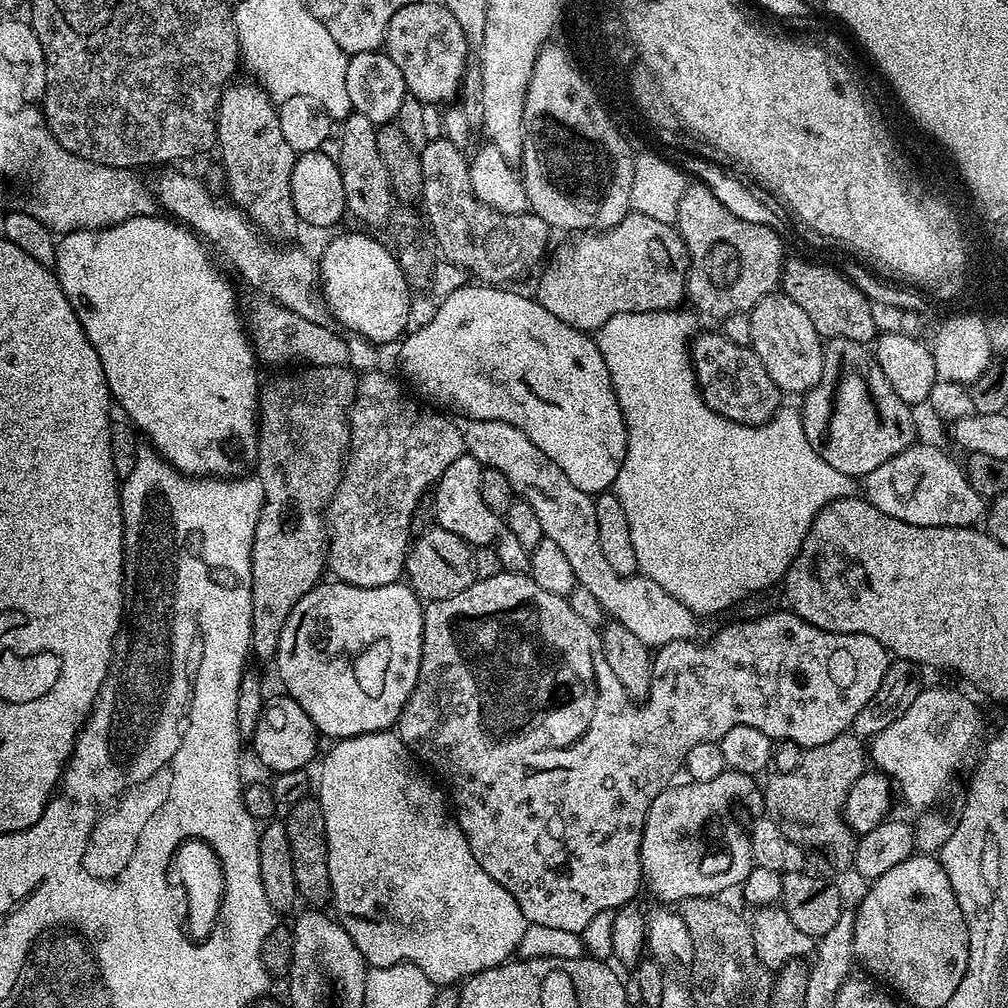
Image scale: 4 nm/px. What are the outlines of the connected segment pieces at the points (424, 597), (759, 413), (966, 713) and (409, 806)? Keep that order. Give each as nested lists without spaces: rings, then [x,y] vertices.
[[[439,526],[423,529],[411,541],[408,558],[404,561],[407,583],[411,584],[416,595],[424,602],[454,598],[454,594],[462,594],[462,590],[469,588],[477,579],[472,549],[473,545],[458,538],[458,534],[450,534],[450,530]]]
[[[719,331],[704,332],[693,339],[690,345],[692,369],[696,371],[696,386],[700,397],[722,418],[739,424],[764,424],[771,420],[782,407],[780,388],[766,374],[762,358],[749,346],[730,342]]]
[[[925,687],[902,718],[890,722],[882,734],[871,737],[873,765],[888,777],[899,799],[901,796],[917,810],[932,810],[939,805],[936,803],[940,795],[971,754],[979,736],[980,712],[970,697],[952,688]]]
[[[389,730],[337,740],[333,748],[323,757],[324,765],[320,768],[318,799],[322,806],[322,818],[326,818],[326,846],[332,887],[331,903],[336,904],[337,910],[341,912],[340,924],[350,934],[354,946],[358,946],[358,950],[371,967],[385,968],[407,962],[418,966],[418,970],[422,970],[422,974],[426,974],[426,978],[430,978],[433,984],[452,986],[482,970],[490,970],[499,964],[509,963],[510,958],[517,955],[522,934],[528,929],[529,923],[525,920],[518,902],[514,902],[510,890],[498,886],[498,882],[494,882],[494,878],[490,878],[490,874],[486,874],[486,870],[478,866],[478,858],[474,858],[470,850],[470,842],[466,842],[466,834],[462,834],[460,823],[450,811],[445,789],[431,775],[423,776],[418,769],[411,768],[408,765],[409,756],[408,747],[401,742],[399,735]]]

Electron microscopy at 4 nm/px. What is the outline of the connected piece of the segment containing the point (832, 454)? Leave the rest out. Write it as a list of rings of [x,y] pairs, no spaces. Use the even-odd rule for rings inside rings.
[[[831,338],[824,344],[824,361],[822,362],[822,378],[815,386],[810,389],[803,397],[804,408],[799,409],[800,417],[804,423],[806,430],[806,438],[810,438],[810,446],[814,446],[814,450],[818,450],[818,454],[822,454],[825,462],[830,462],[830,466],[834,466],[834,470],[838,470],[842,474],[853,478],[863,478],[870,474],[870,470],[878,470],[878,466],[882,466],[882,462],[890,462],[890,458],[894,458],[894,454],[898,454],[902,450],[906,450],[917,439],[916,436],[916,420],[912,417],[913,409],[906,402],[902,402],[902,398],[898,398],[898,394],[894,394],[894,386],[890,386],[890,382],[886,382],[886,374],[882,374],[882,366],[878,366],[873,353],[867,347],[853,340],[846,338]]]

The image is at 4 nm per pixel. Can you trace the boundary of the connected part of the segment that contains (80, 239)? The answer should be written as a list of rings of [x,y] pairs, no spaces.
[[[153,214],[150,216],[135,216],[123,220],[109,228],[87,228],[77,232],[63,233],[55,241],[56,263],[54,271],[74,314],[86,330],[86,338],[90,338],[90,346],[98,350],[98,358],[102,362],[102,370],[106,374],[108,389],[112,391],[113,401],[125,412],[127,419],[141,433],[148,435],[147,443],[159,452],[172,467],[193,478],[236,478],[245,471],[244,464],[236,456],[228,452],[255,453],[258,439],[258,413],[260,411],[260,390],[262,379],[256,373],[258,359],[253,348],[249,333],[246,331],[245,317],[232,312],[236,308],[236,292],[232,284],[220,273],[218,265],[212,261],[213,253],[209,245],[197,236],[191,228],[169,218],[167,215]]]

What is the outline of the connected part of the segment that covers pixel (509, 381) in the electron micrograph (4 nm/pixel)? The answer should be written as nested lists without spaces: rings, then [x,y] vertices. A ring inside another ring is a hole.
[[[504,286],[472,287],[443,297],[436,313],[417,332],[409,331],[403,337],[399,345],[403,379],[449,413],[465,412],[468,420],[501,420],[522,430],[578,490],[589,494],[609,491],[624,460],[628,431],[610,382],[610,370],[606,370],[595,339],[562,322],[562,318],[554,318],[531,295],[508,292],[512,290]]]

